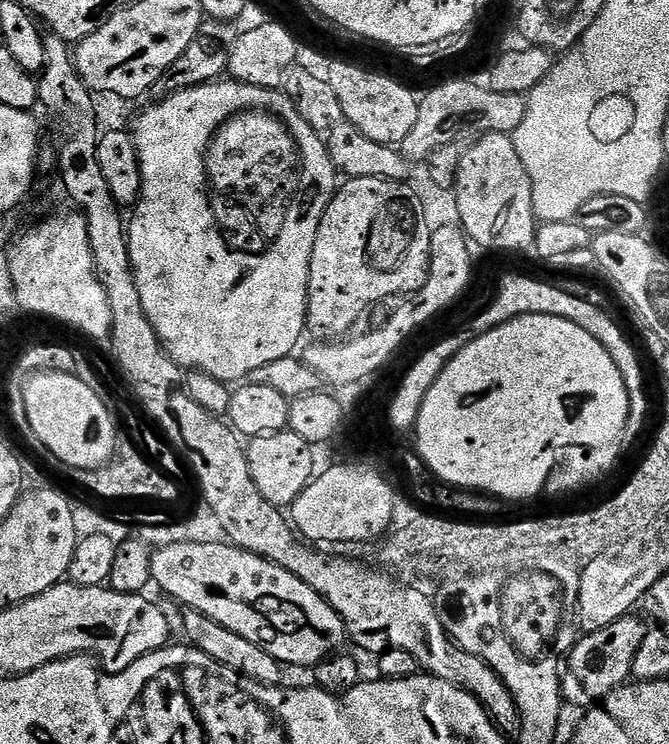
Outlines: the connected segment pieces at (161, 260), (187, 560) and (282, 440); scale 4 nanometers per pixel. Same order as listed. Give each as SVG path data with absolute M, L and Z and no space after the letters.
M221 78L190 90L171 92L152 103L156 104L150 105L137 118L136 128L131 129L142 170L142 190L134 208L136 213L132 220L130 216L126 228L130 262L138 282L138 294L142 297L142 310L146 310L150 326L154 326L164 349L181 369L205 372L225 382L240 382L251 377L258 366L266 366L266 362L293 355L297 351L296 343L300 335L305 335L314 238L318 238L322 214L326 214L336 193L338 173L334 162L328 157L325 137L312 129L310 122L306 122L306 118L302 118L294 106L287 91L280 88L259 88L231 78Z
M182 541L163 544L157 547L151 556L151 574L153 583L166 592L167 597L185 607L196 609L228 630L241 634L242 638L266 650L281 665L314 668L325 658L339 651L347 641L347 630L341 616L317 591L307 586L306 582L302 582L296 575L290 574L284 567L225 541Z
M290 430L265 436L253 436L247 441L246 451L254 486L262 490L262 498L266 498L266 502L281 510L287 509L295 502L295 499L312 483L318 472L316 456L312 453L315 452L313 445L308 444L306 438Z

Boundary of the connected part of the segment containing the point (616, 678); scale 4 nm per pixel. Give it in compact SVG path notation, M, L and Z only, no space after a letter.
M629 614L602 626L602 630L584 632L577 639L572 651L566 657L562 668L560 689L564 692L565 701L579 710L588 710L607 700L608 695L623 684L629 683L634 658L638 655L638 646L646 638L649 625L644 624L643 615Z

